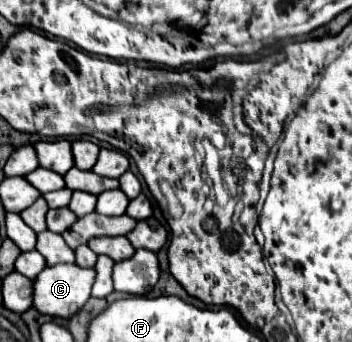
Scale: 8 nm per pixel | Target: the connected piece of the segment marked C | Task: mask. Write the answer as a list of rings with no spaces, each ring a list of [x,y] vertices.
[[[54,265],[54,267],[46,267],[36,277],[36,281],[34,281],[34,307],[40,313],[44,313],[44,315],[70,319],[92,297],[94,279],[96,279],[96,271],[94,269],[82,269],[78,265]]]

